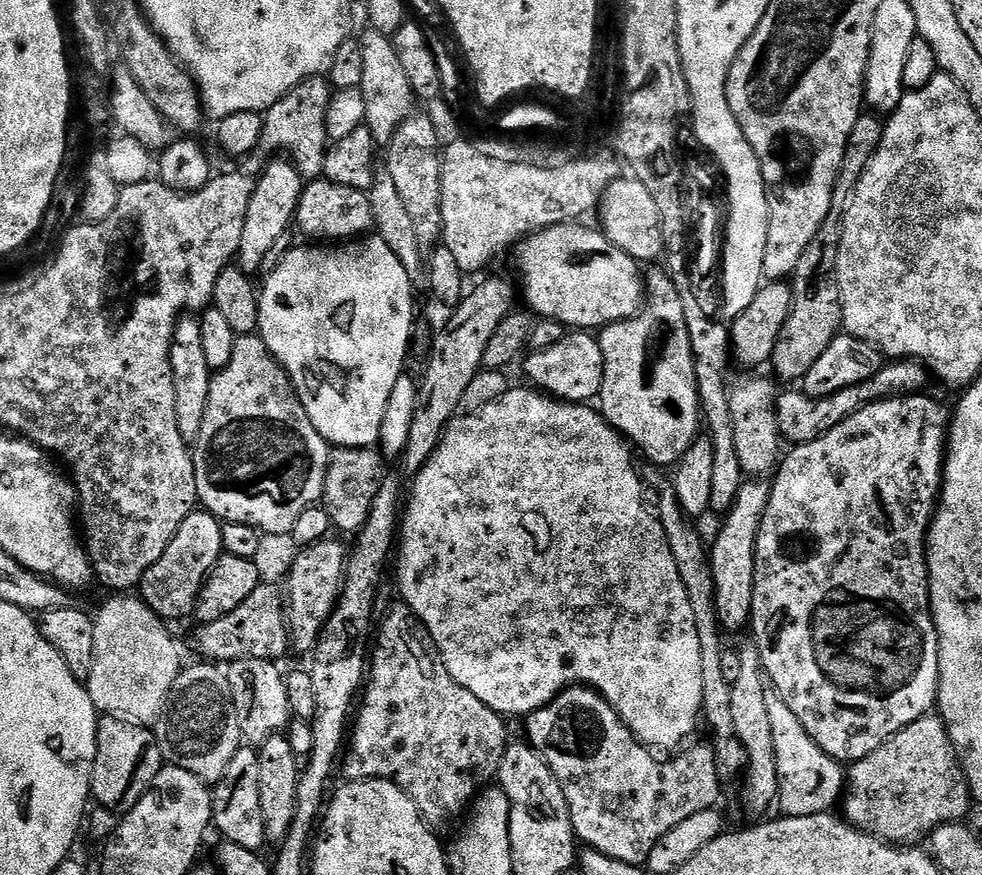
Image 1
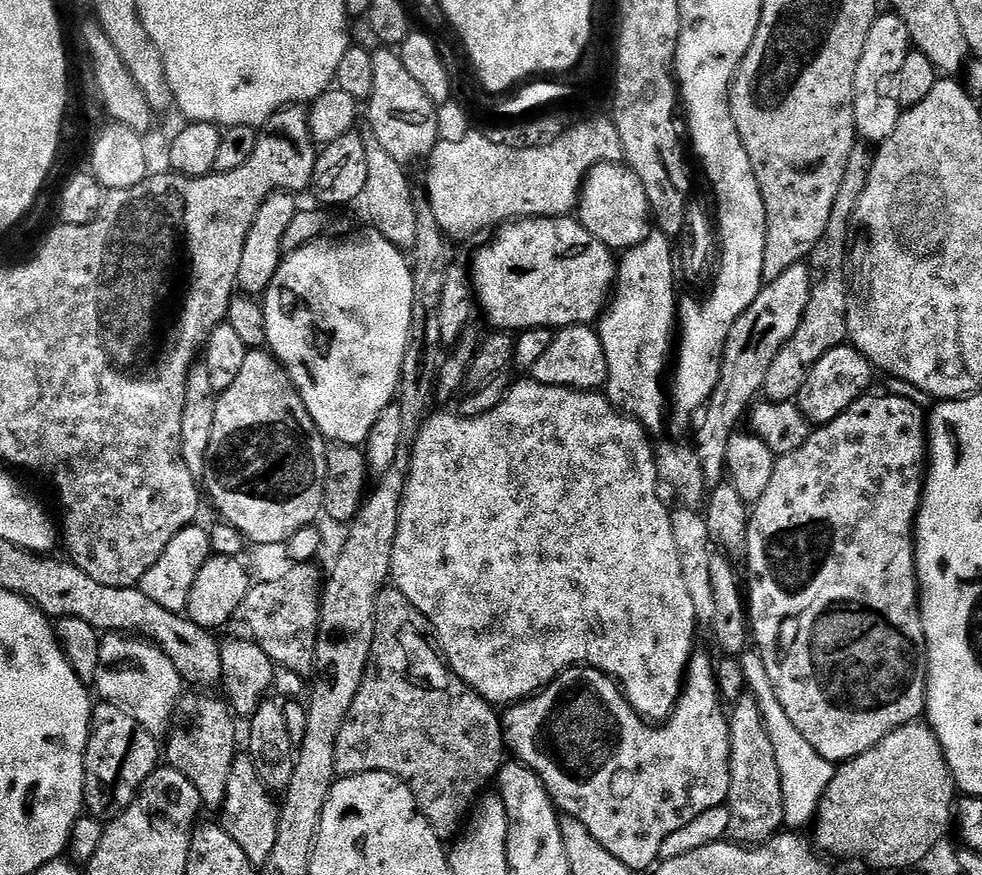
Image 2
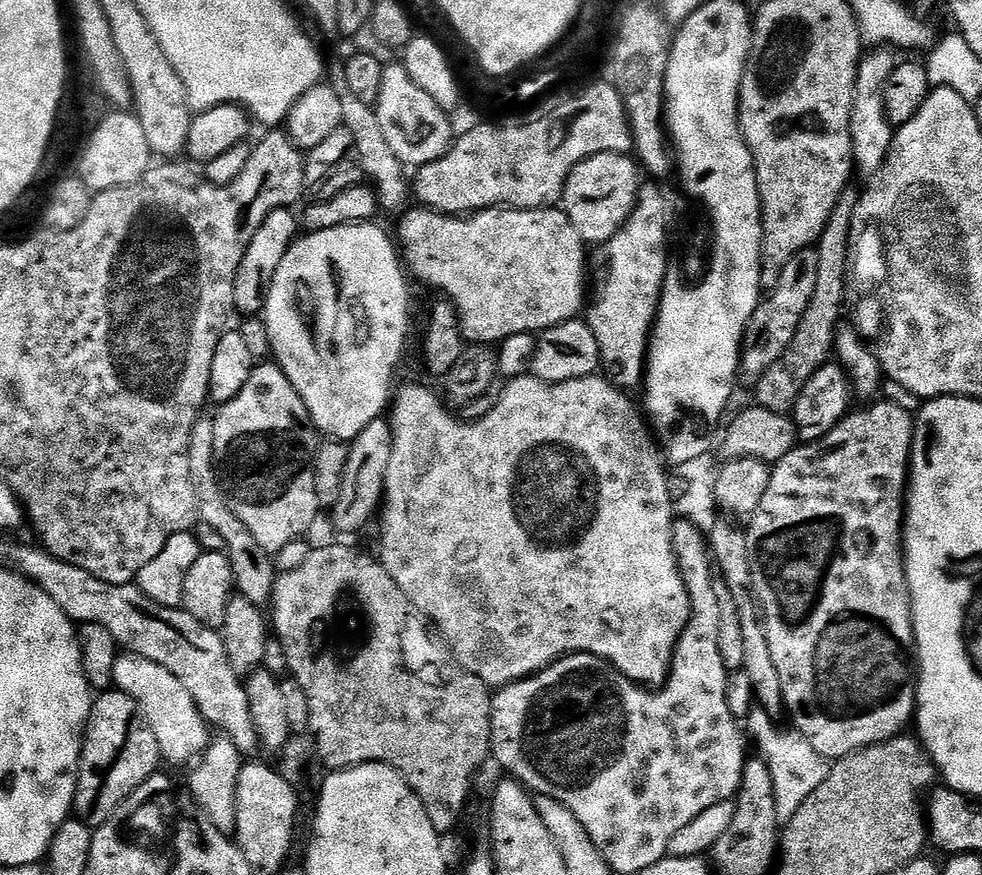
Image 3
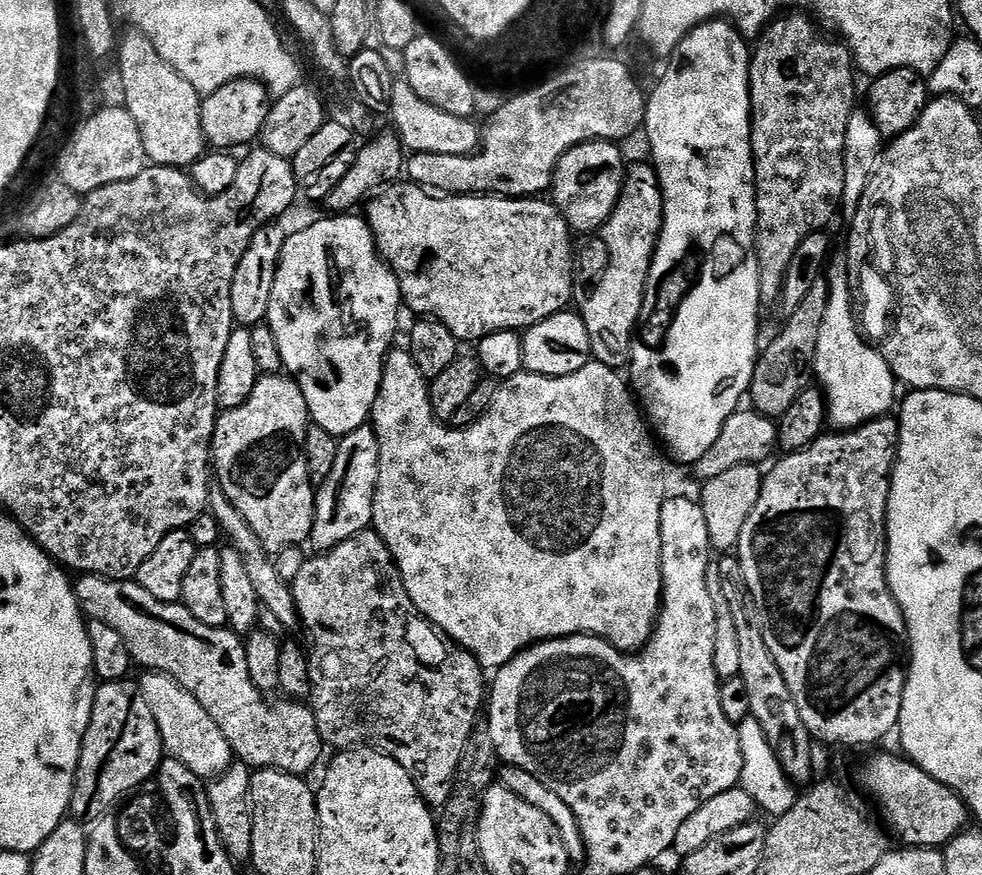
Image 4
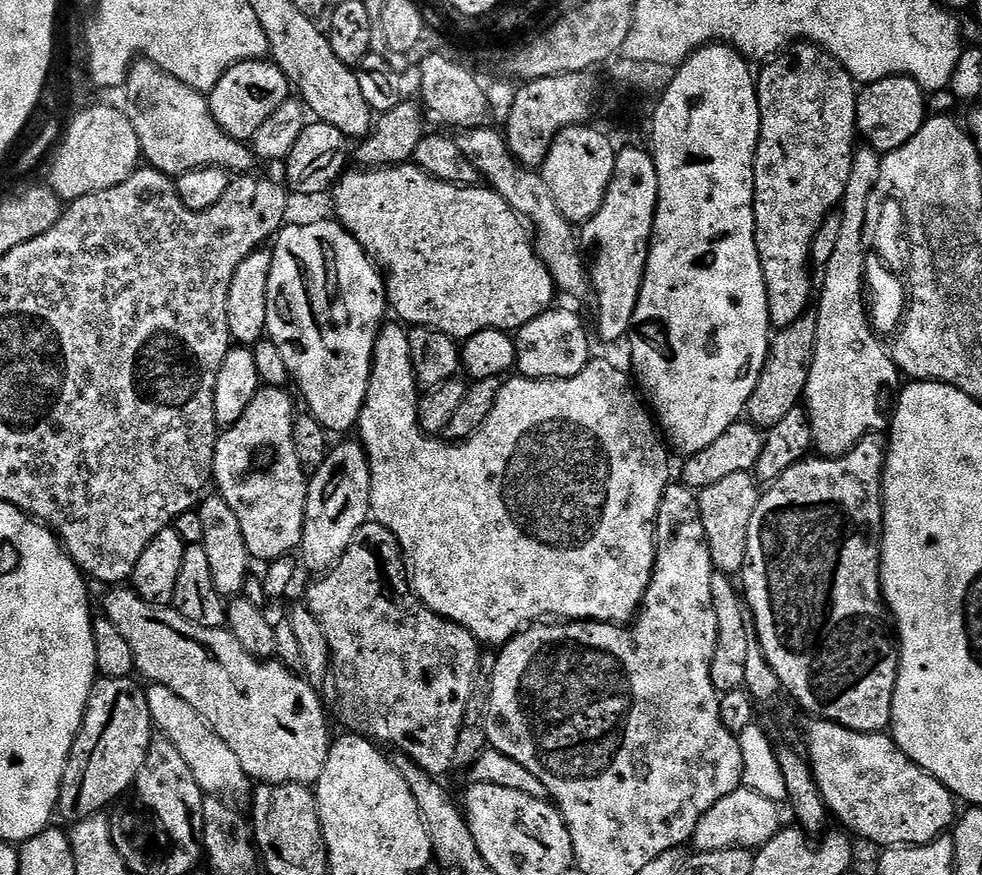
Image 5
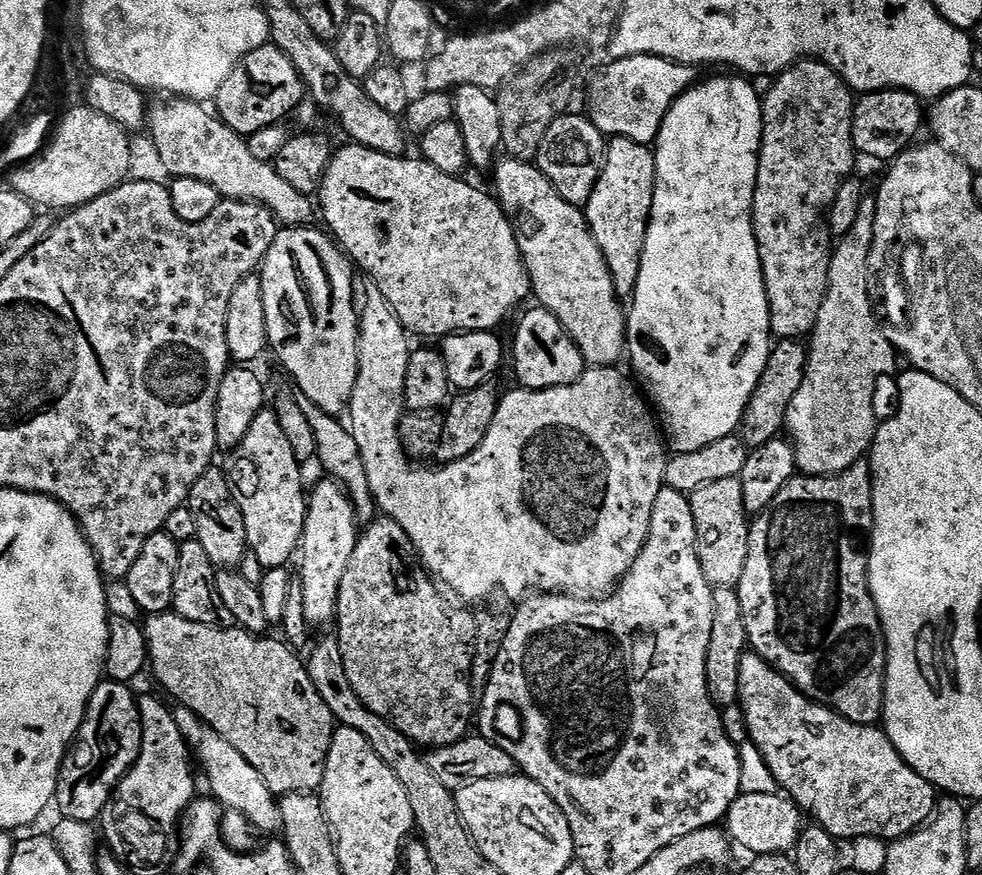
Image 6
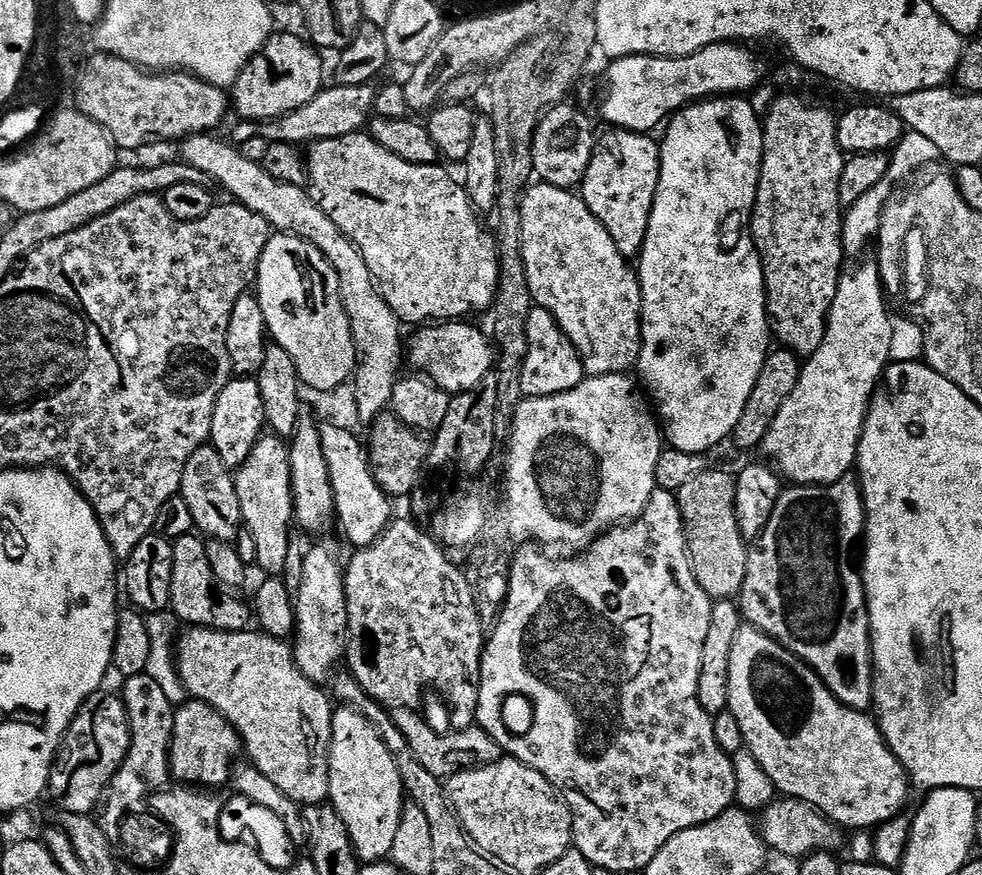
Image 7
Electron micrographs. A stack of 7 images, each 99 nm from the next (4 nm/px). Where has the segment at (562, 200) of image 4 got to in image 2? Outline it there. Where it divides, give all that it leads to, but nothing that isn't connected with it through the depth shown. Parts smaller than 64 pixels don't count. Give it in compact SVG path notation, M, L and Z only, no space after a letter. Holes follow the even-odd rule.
M623 162L596 164L588 171L580 190L578 219L586 230L590 230L590 234L594 234L594 238L598 238L598 242L613 250L633 248L645 240L654 228L650 219L646 186L638 182L638 174L631 172Z

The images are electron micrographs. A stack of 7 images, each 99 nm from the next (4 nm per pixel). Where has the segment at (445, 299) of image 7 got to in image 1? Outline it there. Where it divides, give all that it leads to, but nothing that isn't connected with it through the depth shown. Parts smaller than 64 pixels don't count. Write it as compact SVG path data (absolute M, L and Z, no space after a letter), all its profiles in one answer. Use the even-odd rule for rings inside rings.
M580 222L555 224L525 236L514 248L516 272L520 275L523 303L525 300L529 304L525 305L537 317L557 320L572 330L603 330L609 324L629 320L640 311L646 295L646 280L642 272L640 276L641 265L630 258L626 250L618 250L618 246L614 246L614 242L607 240L604 233L595 227L583 228L582 225Z

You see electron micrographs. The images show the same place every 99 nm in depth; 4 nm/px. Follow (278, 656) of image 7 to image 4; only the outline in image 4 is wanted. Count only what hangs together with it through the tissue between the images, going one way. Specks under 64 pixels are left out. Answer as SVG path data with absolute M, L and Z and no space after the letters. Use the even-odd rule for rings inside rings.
M81 575L75 581L76 597L80 603L80 609L84 612L88 620L101 620L110 626L114 626L114 630L118 630L118 634L122 634L122 642L126 642L126 650L132 656L133 661L137 665L141 664L141 669L150 672L163 672L166 676L174 677L180 684L181 688L185 688L190 694L194 694L194 698L198 698L198 702L202 706L202 710L206 710L206 714L210 714L210 718L214 718L214 722L218 726L218 730L222 730L222 734L226 734L226 742L230 742L233 757L239 763L248 765L249 769L258 768L276 768L280 772L288 772L291 776L304 776L315 766L320 760L320 748L322 749L322 741L318 734L318 728L314 722L314 714L311 707L307 703L297 702L287 698L280 698L277 704L267 704L265 697L254 686L254 682L250 682L250 674L246 670L246 654L241 637L237 633L229 630L227 627L211 628L210 626L202 626L202 622L198 622L198 618L194 618L194 614L190 614L190 610L184 608L183 603L163 604L158 602L158 598L153 598L150 594L146 594L146 590L142 590L142 586L136 584L135 579L130 580L108 580L104 576L86 576Z

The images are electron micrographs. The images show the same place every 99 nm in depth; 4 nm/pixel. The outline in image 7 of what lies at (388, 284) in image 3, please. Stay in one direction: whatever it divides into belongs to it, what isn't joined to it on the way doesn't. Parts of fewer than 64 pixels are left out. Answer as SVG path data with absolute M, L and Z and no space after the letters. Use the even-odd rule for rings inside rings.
M283 234L269 236L268 245L260 259L260 268L256 271L254 292L262 306L269 337L278 346L282 346L282 350L286 350L290 358L294 358L294 366L305 389L330 391L353 379L356 347L350 334L348 315L340 297L338 274L313 244L297 236Z

